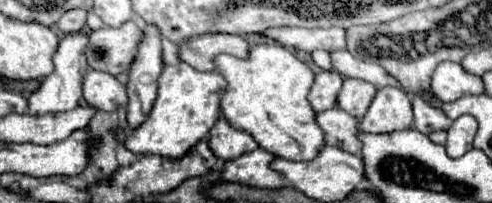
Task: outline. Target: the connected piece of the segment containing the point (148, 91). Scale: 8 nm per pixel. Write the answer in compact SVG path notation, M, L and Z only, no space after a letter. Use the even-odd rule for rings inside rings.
M145 27L143 43L139 45L139 55L135 57L135 63L129 71L129 107L127 107L127 127L137 129L147 115L151 113L151 107L157 99L157 87L159 87L159 75L161 75L163 63L161 63L161 35L155 31L155 27Z

